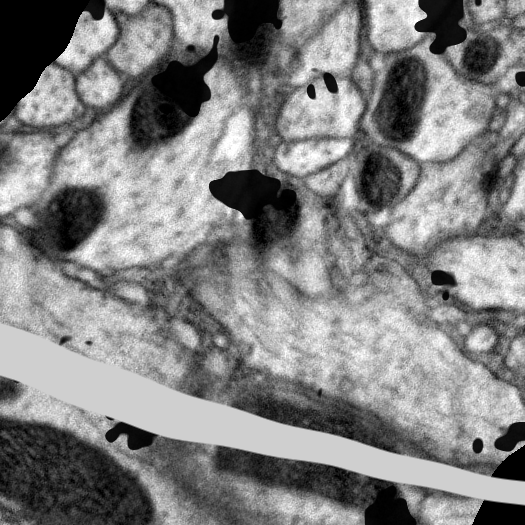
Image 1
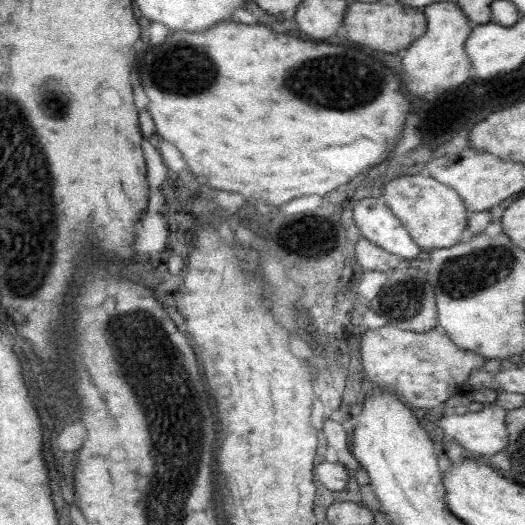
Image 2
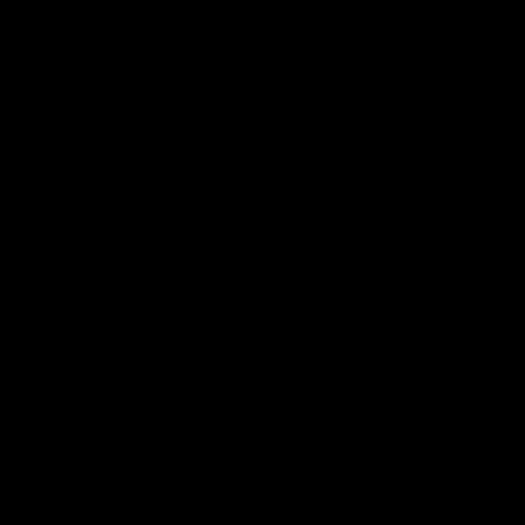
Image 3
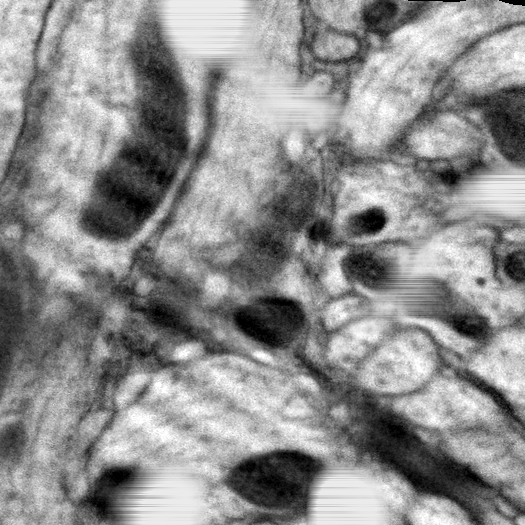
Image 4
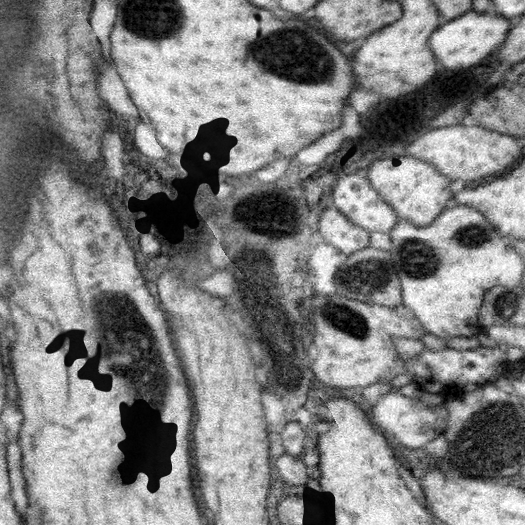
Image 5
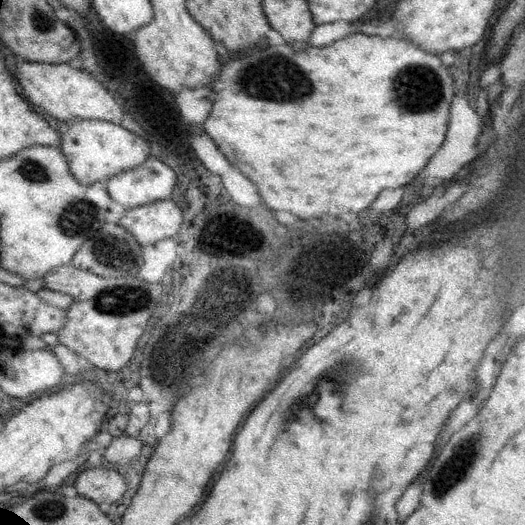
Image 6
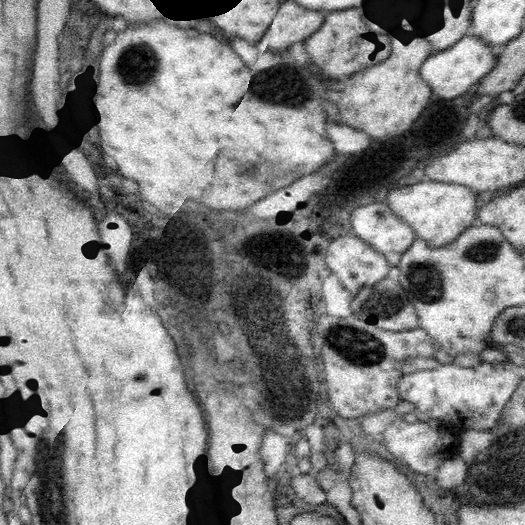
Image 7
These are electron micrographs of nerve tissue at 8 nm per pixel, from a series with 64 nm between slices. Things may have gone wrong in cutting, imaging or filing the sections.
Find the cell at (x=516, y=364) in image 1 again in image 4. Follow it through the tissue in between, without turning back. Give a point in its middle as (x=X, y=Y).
(x=328, y=45)

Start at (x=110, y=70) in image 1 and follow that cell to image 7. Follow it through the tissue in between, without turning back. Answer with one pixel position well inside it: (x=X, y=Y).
(x=292, y=24)

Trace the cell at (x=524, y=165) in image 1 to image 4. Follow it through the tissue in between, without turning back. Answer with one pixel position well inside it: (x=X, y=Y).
(x=449, y=134)

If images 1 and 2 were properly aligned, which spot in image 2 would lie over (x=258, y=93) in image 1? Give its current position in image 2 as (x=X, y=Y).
(x=406, y=149)

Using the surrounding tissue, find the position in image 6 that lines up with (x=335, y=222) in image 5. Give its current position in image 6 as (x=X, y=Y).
(x=165, y=215)

